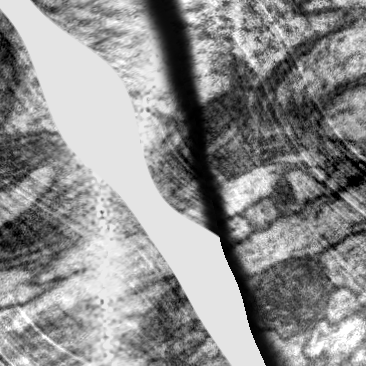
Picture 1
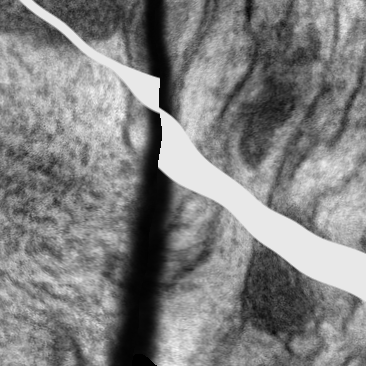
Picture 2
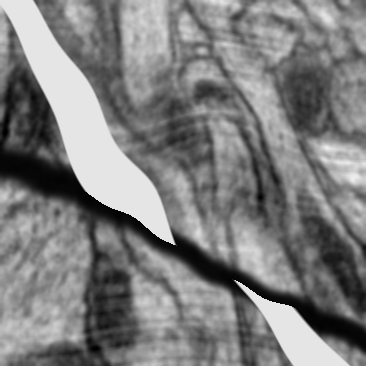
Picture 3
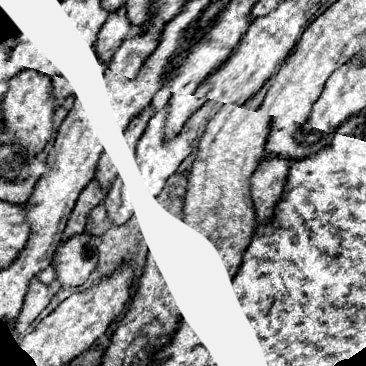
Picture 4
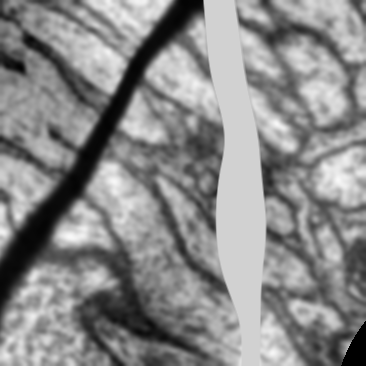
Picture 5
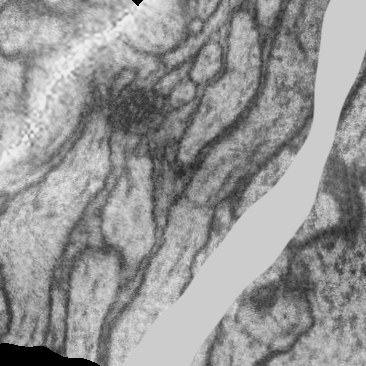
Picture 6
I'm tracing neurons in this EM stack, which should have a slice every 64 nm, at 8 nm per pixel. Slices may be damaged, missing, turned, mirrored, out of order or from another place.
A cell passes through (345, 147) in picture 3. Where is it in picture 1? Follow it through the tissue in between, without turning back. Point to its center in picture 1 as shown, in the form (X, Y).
(218, 365)

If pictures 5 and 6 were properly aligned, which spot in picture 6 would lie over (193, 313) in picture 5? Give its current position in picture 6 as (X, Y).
(300, 67)

